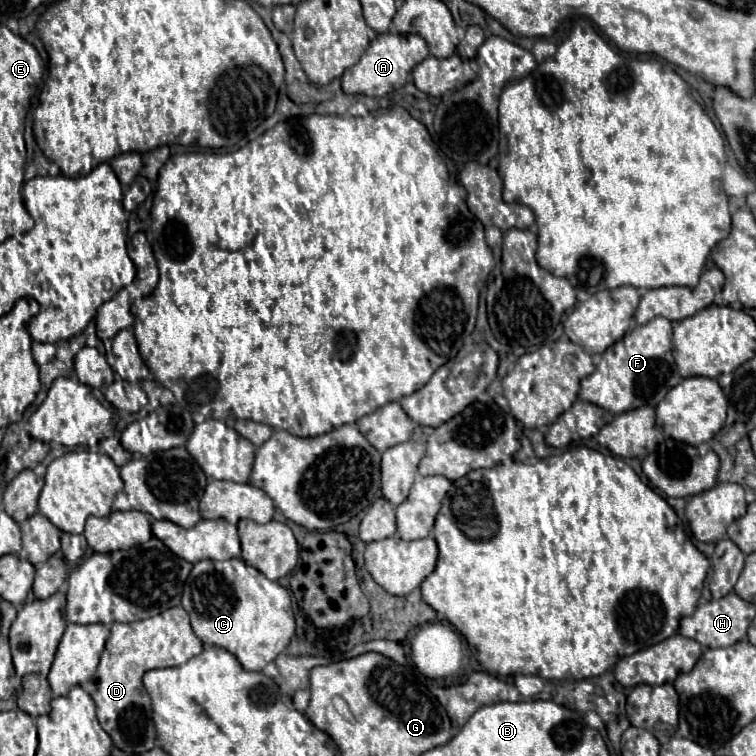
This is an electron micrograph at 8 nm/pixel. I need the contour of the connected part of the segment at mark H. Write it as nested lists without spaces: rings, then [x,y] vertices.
[[[735,592],[723,596],[721,600],[711,600],[705,606],[699,606],[693,616],[687,616],[681,620],[679,634],[697,640],[705,648],[721,648],[721,646],[731,646],[739,640],[745,638],[747,626],[753,618],[753,608],[749,602],[739,598]]]

